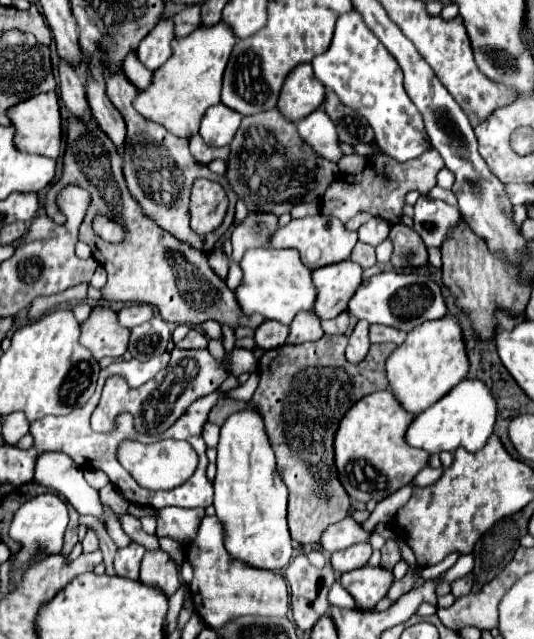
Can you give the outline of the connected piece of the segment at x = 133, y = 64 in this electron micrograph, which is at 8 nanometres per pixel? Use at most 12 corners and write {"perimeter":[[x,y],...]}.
{"perimeter":[[136,51],[124,59],[124,73],[140,91],[152,83],[152,71]]}

